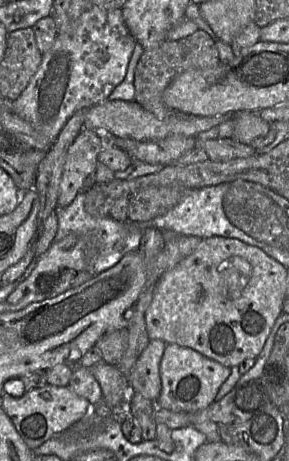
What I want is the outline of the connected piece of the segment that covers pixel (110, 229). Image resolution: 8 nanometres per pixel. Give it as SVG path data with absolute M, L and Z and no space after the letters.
M83 189L72 203L66 207L56 207L58 230L53 242L58 242L68 235L90 237L95 243L95 253L90 259L90 272L99 274L116 265L124 255L139 250L145 229L152 223L133 222L129 218L118 221L111 216L97 218L90 215L84 207L86 189Z

